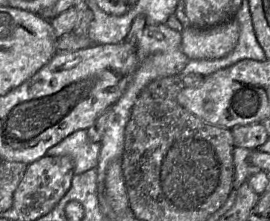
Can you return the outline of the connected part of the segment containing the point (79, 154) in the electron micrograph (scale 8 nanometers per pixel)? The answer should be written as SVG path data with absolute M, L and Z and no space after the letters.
M77 130L48 149L49 156L68 155L74 160L75 174L96 168L101 145L89 140L87 130Z

